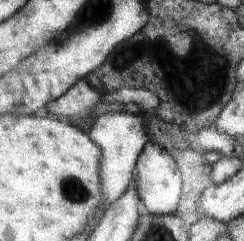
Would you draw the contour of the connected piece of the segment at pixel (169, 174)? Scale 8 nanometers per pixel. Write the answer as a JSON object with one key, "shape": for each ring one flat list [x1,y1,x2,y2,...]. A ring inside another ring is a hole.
{"shape":[[148,142,136,163,135,180,142,208,152,216,168,216,176,213,182,196,182,175,168,147,161,148]]}

